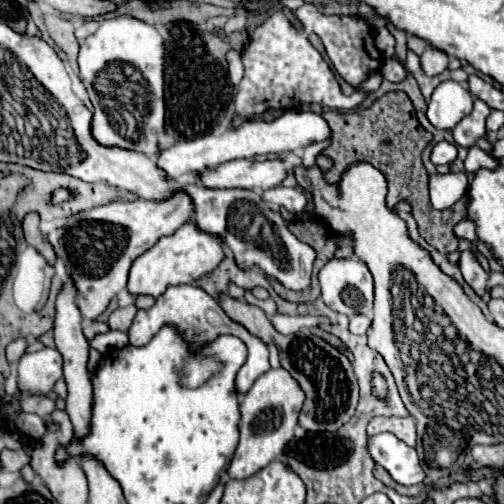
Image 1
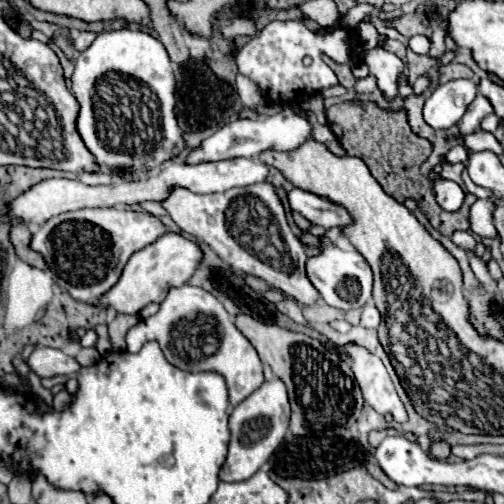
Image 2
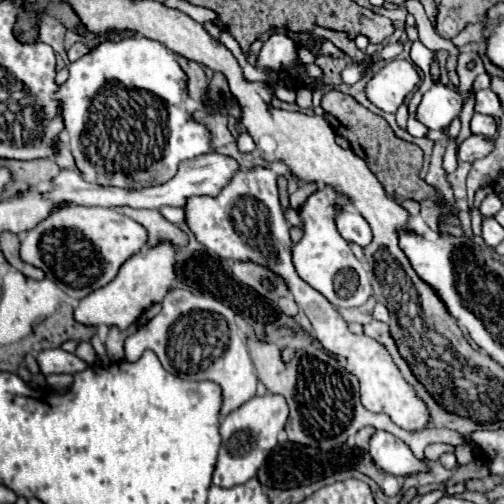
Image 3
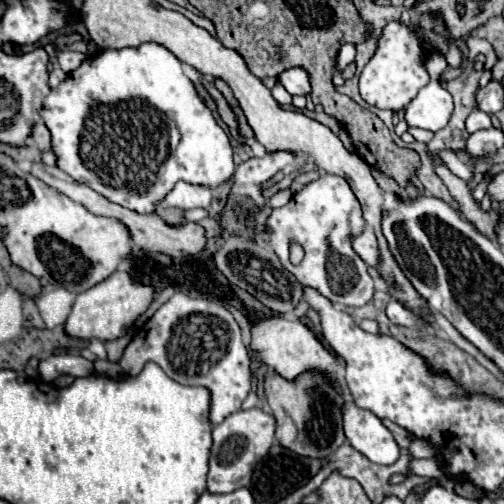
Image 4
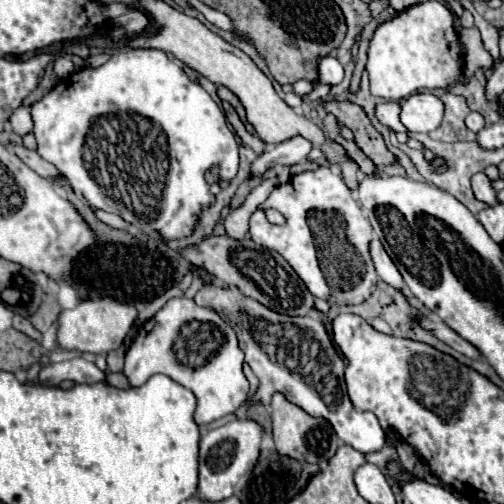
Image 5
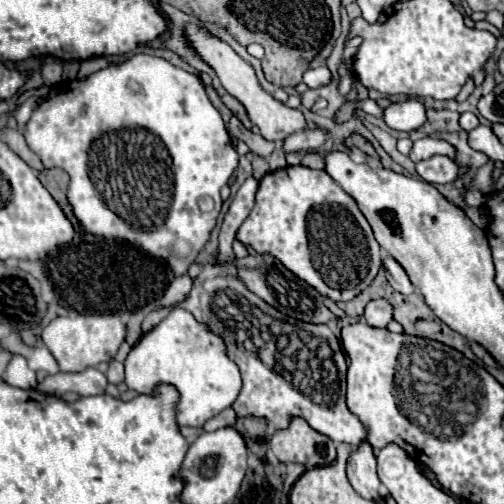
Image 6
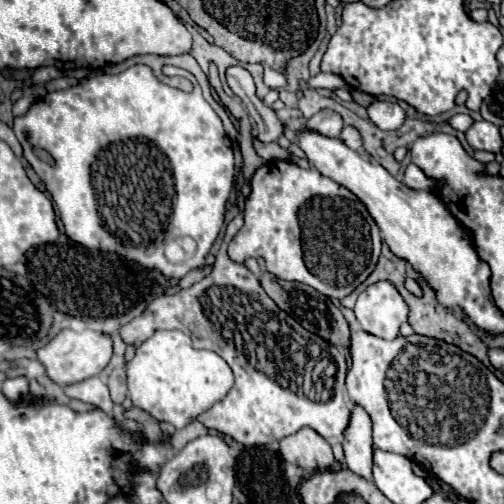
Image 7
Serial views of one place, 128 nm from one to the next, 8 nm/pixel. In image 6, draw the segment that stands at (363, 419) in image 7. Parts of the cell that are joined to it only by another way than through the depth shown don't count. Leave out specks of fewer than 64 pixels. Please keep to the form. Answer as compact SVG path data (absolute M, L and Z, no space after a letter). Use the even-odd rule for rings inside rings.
M362 440L348 458L348 480L364 498L378 498L380 480L376 476L376 456L368 440Z

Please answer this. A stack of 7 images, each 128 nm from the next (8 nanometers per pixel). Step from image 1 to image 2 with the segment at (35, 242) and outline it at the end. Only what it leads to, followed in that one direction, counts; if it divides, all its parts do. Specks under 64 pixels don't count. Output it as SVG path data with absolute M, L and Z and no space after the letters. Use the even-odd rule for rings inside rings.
M14 224L10 228L10 242L12 242L14 250L16 250L16 256L20 260L24 260L26 264L32 264L34 268L46 270L44 258L38 252L30 250L30 238L32 238L32 234L30 234L30 230L28 230L26 224Z

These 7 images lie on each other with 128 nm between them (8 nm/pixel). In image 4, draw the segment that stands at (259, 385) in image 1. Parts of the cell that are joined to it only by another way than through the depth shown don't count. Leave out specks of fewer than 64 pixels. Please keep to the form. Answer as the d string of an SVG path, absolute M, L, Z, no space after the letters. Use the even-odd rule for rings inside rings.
M262 408L238 410L230 414L222 424L212 428L212 450L208 470L208 492L228 494L250 484L254 464L258 464L270 450L274 440L274 418Z

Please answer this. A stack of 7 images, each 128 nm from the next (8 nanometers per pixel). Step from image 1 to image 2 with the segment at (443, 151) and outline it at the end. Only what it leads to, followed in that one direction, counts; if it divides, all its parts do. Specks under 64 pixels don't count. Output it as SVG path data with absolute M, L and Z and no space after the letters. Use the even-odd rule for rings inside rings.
M458 144L458 146L452 146L450 148L450 152L446 154L446 162L468 162L468 158L470 158L470 150L464 146L464 144Z

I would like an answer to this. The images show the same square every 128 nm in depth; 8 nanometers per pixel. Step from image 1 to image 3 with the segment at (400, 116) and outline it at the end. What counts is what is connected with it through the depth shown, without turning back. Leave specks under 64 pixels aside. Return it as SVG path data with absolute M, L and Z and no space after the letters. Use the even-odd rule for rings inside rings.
M326 88L324 96L322 96L322 108L324 108L324 116L330 122L330 126L334 128L334 132L344 136L350 142L354 154L360 156L368 164L368 168L382 182L388 196L392 196L398 202L402 202L406 198L412 198L412 200L432 198L432 200L436 200L434 188L424 186L424 180L420 180L420 176L418 176L422 170L420 148L416 144L410 144L410 142L396 138L392 128L388 126L388 122L382 116L372 114L370 110L360 106L352 96L342 94L334 88Z

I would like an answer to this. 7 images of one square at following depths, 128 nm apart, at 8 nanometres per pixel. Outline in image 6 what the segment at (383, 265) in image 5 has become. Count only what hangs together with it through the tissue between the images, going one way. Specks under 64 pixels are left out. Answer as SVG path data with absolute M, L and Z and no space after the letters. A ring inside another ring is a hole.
M384 256L384 266L386 266L386 278L390 282L390 286L402 294L412 294L412 282L408 280L408 274L404 272L404 268L392 258L392 256Z

